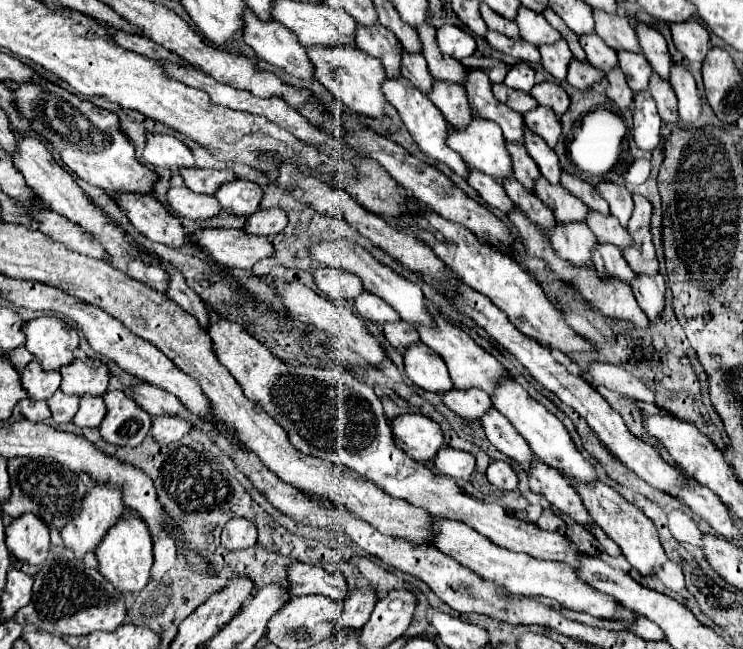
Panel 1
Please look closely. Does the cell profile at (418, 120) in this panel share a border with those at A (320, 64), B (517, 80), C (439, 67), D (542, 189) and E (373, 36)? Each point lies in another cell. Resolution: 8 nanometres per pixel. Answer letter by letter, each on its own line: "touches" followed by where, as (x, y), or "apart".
A: touches (383, 91)
B: apart
C: apart
D: apart
E: touches (392, 77)

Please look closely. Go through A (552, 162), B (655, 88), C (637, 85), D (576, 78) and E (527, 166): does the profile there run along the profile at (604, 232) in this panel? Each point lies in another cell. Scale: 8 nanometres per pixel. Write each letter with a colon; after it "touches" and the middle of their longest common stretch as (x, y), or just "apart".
A: apart
B: apart
C: apart
D: apart
E: apart

